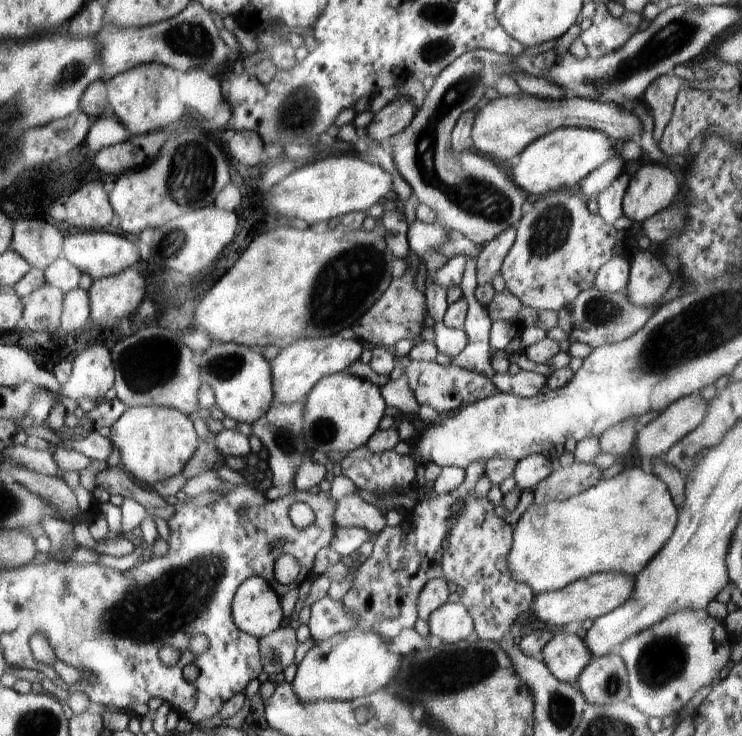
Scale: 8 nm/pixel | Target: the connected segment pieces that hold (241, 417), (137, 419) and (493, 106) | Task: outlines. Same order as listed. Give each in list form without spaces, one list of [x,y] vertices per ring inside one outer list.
[[[214,340],[212,346],[202,354],[199,369],[201,381],[209,384],[213,390],[215,406],[237,423],[251,425],[272,406],[275,399],[274,370],[270,370],[270,364],[260,350]]]
[[[158,405],[128,409],[112,431],[112,439],[121,452],[124,468],[149,488],[182,473],[198,444],[192,420],[188,416],[179,410]]]
[[[520,94],[518,97],[501,96],[496,100],[483,101],[477,106],[471,130],[472,150],[480,154],[490,154],[497,160],[508,160],[518,156],[530,143],[558,127],[597,130],[619,141],[630,137],[640,138],[643,132],[643,126],[640,126],[640,120],[634,114],[610,103],[581,99],[573,95],[560,101],[552,101]]]

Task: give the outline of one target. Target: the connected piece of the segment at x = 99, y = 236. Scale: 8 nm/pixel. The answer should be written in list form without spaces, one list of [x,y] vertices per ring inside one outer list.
[[[80,231],[68,236],[65,240],[64,256],[72,261],[84,273],[92,276],[94,280],[103,279],[109,276],[119,275],[121,272],[131,270],[134,264],[138,264],[142,258],[140,249],[132,240],[112,234],[110,232]]]

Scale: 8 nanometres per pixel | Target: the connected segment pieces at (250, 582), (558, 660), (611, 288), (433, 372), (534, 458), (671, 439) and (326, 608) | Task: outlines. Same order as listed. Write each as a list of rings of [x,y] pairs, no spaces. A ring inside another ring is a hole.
[[[263,577],[244,580],[231,602],[235,624],[262,640],[282,625],[282,606],[278,593]]]
[[[558,632],[541,652],[544,664],[557,679],[565,683],[576,682],[590,662],[591,651],[584,646],[582,638],[573,633]]]
[[[623,256],[612,257],[599,268],[594,288],[602,292],[620,294],[627,289],[631,263]]]
[[[411,361],[405,372],[408,382],[419,405],[428,404],[438,412],[448,412],[459,408],[462,404],[478,399],[485,399],[498,392],[490,377],[466,370],[454,363],[448,366],[440,365],[436,361]]]
[[[530,455],[526,459],[515,464],[513,470],[517,489],[533,490],[540,482],[550,476],[557,467],[555,457],[545,455]]]
[[[700,393],[688,395],[642,426],[636,435],[636,448],[640,456],[648,461],[666,455],[679,440],[703,423],[707,404]]]
[[[328,595],[311,605],[311,617],[307,624],[313,640],[324,640],[335,634],[348,633],[356,629],[357,620],[347,613],[341,601]]]

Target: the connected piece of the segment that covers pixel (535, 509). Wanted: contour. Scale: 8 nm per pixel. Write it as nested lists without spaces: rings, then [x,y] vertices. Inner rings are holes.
[[[623,468],[616,476],[609,480],[602,479],[598,484],[595,484],[594,487],[590,487],[587,491],[581,492],[579,495],[573,496],[568,500],[548,501],[541,505],[532,503],[513,527],[512,546],[510,554],[508,555],[508,566],[511,573],[520,582],[528,585],[536,595],[539,592],[548,590],[560,590],[560,588],[566,587],[566,584],[574,583],[574,580],[578,580],[578,578],[586,578],[596,573],[615,572],[638,575],[639,572],[642,572],[643,568],[655,558],[658,552],[664,548],[668,540],[670,540],[679,522],[679,511],[679,508],[674,503],[674,498],[670,495],[670,489],[660,477],[649,472],[646,468]]]

